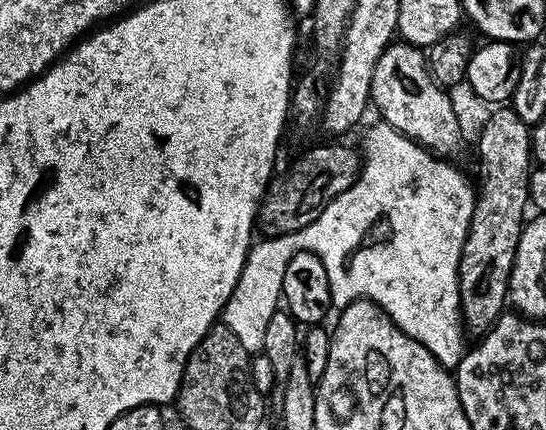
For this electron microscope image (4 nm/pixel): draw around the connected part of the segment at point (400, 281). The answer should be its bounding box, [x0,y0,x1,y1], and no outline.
[220,121,475,369]

